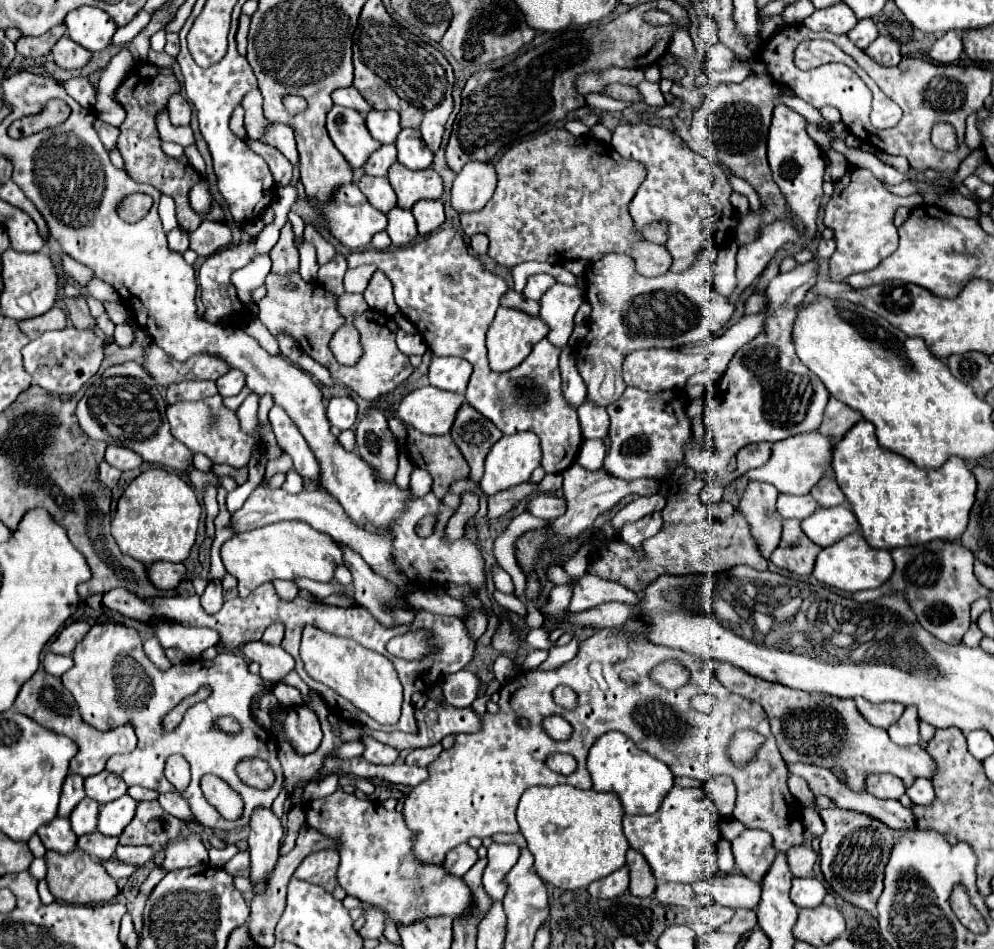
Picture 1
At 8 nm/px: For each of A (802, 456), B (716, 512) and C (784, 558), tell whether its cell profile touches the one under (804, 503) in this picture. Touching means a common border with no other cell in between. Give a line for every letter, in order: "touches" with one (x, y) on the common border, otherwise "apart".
A: touches (793, 495)
B: apart
C: touches (792, 518)

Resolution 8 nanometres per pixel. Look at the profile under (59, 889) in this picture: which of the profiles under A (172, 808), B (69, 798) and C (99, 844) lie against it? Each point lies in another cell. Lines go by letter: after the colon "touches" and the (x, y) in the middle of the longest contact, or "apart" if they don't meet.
A: apart
B: apart
C: touches (88, 854)

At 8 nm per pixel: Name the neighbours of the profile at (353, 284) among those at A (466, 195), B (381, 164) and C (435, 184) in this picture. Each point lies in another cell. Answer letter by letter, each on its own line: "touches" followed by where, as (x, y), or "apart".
A: apart
B: apart
C: apart

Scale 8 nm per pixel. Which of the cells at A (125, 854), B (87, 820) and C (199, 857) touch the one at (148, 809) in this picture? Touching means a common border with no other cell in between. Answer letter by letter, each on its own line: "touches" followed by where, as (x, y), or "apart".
A: touches (138, 845)
B: apart
C: touches (174, 836)

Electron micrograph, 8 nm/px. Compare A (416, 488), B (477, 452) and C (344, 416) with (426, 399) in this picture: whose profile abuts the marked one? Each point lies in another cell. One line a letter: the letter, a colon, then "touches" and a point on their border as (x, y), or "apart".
A: apart
B: touches (455, 417)
C: apart

